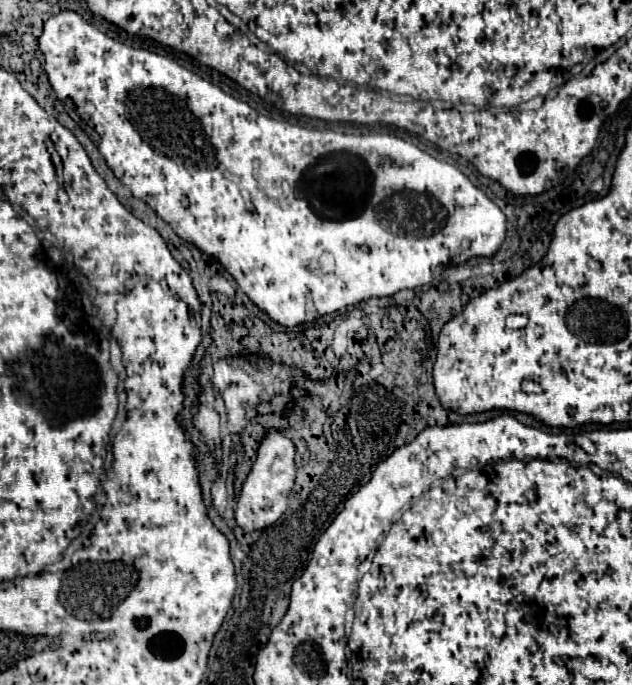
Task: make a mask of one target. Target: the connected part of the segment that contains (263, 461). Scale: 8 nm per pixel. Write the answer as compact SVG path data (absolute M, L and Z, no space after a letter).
M269 428L265 432L263 440L259 442L257 460L251 468L251 474L245 478L245 482L241 486L241 494L237 498L235 518L237 518L237 524L243 530L251 532L251 530L267 528L273 522L277 522L277 518L281 518L281 514L285 512L289 494L293 490L293 482L295 482L295 476L297 476L295 452L297 450L293 446L293 442L281 430Z

